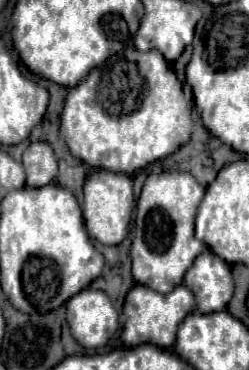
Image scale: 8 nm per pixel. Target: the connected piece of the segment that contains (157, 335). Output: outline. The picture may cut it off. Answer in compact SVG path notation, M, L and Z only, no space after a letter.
M134 285L124 301L124 331L122 341L126 347L136 347L142 343L152 343L170 349L176 341L176 329L180 321L194 309L192 291L186 285L178 285L170 293L156 293L146 285Z

